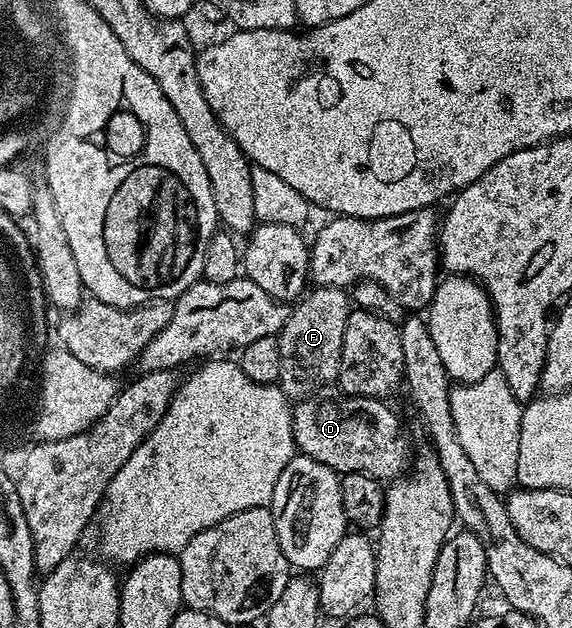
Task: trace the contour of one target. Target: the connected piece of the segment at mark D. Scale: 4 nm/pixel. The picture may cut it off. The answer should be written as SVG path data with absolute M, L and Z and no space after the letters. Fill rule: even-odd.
M354 395L340 398L321 399L318 403L301 403L293 407L293 435L296 450L338 473L358 471L364 475L372 475L378 481L392 481L406 474L411 463L409 443L405 440L405 431L401 428L400 419L388 407L390 404L383 399L368 399Z

